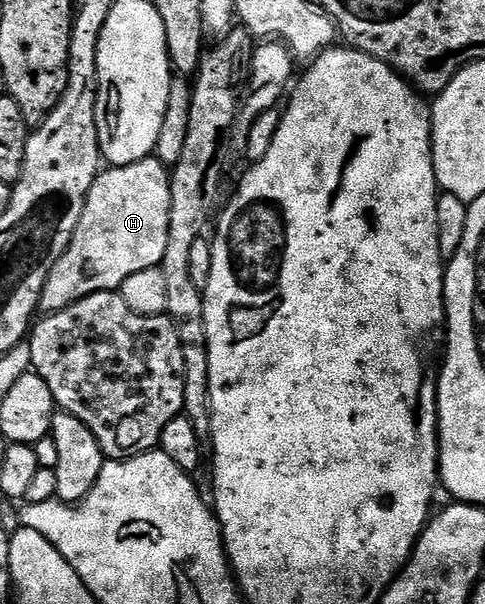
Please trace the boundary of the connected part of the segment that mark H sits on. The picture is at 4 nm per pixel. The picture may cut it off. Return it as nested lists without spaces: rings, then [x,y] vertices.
[[[155,155],[145,156],[140,162],[119,164],[99,171],[98,177],[94,179],[94,184],[90,187],[86,205],[80,214],[80,222],[72,234],[70,245],[66,247],[64,254],[56,262],[56,266],[52,266],[52,270],[44,282],[44,288],[38,299],[38,307],[43,313],[49,314],[51,312],[59,312],[97,292],[119,291],[124,282],[124,278],[132,278],[132,274],[140,274],[140,270],[148,270],[149,268],[156,268],[161,265],[162,259],[164,258],[164,250],[168,250],[168,226],[170,225],[170,178],[171,173],[168,171],[167,165],[160,163]]]

